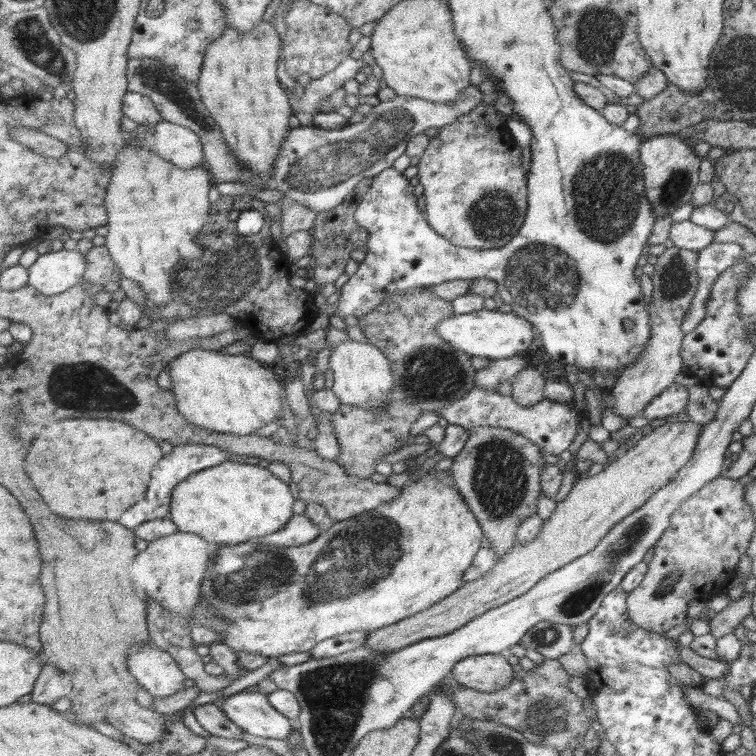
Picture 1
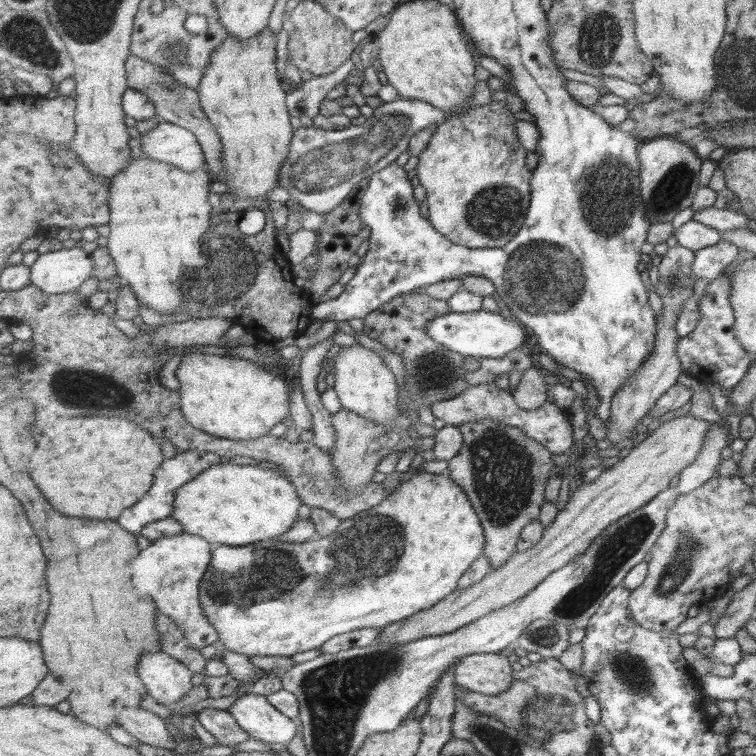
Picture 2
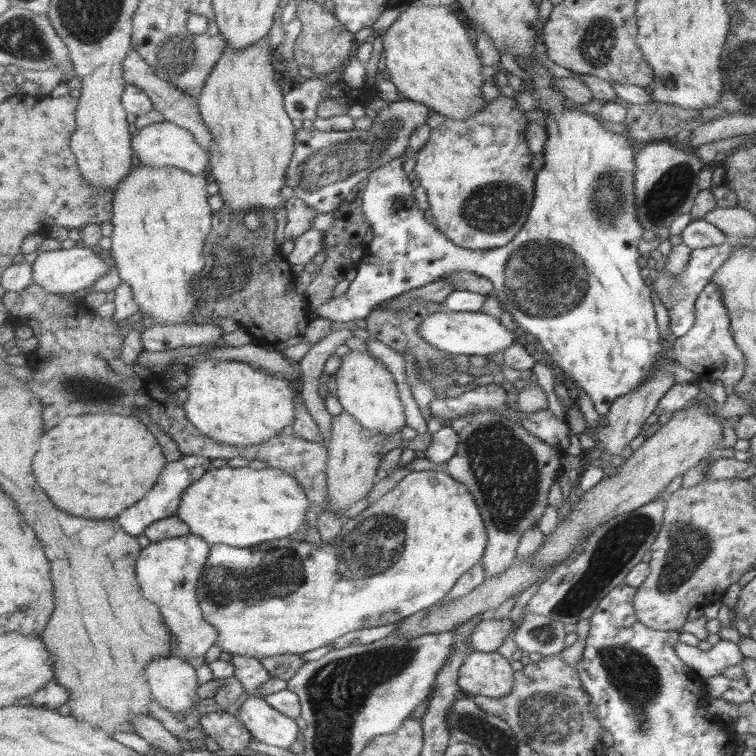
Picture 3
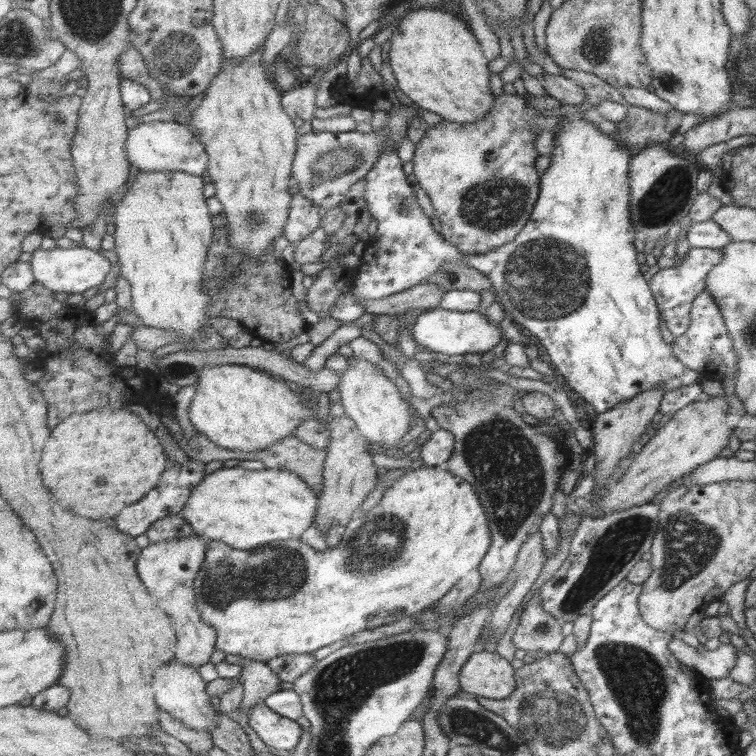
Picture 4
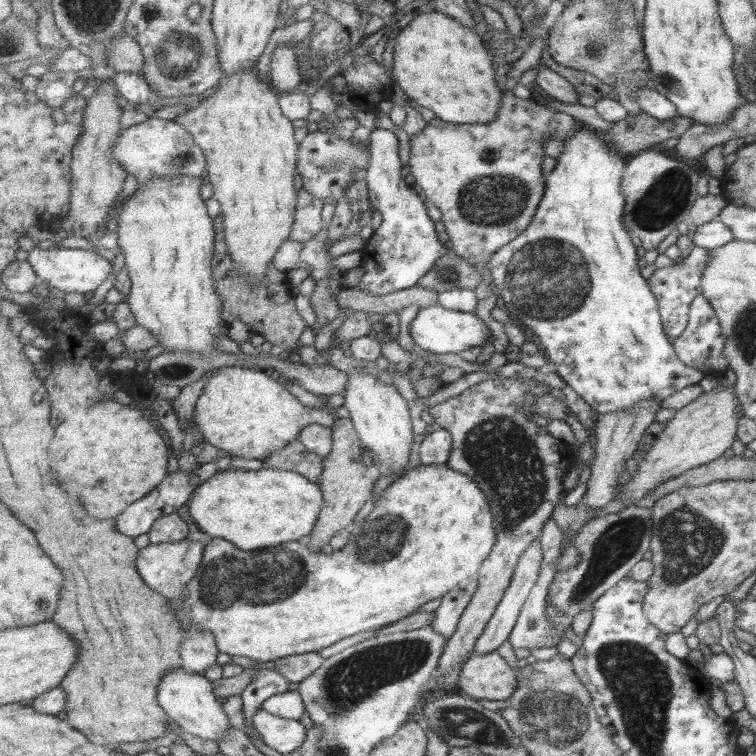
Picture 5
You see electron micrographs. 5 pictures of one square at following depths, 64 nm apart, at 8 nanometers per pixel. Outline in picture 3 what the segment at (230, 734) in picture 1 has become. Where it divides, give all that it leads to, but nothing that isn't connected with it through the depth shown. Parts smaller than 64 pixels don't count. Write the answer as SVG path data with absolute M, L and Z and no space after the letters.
M224 711L207 713L200 719L200 725L220 744L220 748L235 750L238 754L247 753L252 734L235 716Z

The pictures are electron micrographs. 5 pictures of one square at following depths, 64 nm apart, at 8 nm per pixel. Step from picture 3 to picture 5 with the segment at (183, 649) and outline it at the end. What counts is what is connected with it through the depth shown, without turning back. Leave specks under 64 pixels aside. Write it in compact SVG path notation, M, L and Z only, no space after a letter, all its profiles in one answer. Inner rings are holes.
M185 539L179 542L146 545L138 556L138 572L151 588L171 602L180 602L188 596L188 584L202 565L205 543ZM199 629L183 630L183 633L180 646L183 667L192 673L203 675L209 666L216 664L220 653L215 635L212 632Z

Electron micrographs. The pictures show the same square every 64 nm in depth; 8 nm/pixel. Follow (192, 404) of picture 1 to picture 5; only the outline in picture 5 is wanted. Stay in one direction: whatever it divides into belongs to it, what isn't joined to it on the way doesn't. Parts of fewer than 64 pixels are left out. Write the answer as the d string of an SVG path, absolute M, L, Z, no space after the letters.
M226 366L209 377L198 396L193 415L204 439L229 457L258 460L265 464L267 456L289 448L299 440L299 433L307 425L319 423L331 430L336 420L323 404L321 407L305 406L299 402L280 378L273 379L262 369Z

